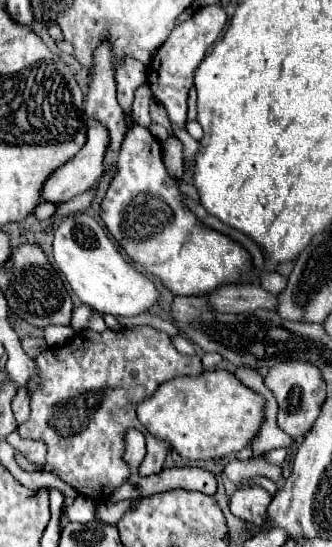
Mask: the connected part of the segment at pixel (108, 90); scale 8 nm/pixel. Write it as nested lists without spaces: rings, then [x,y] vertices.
[[[101,40],[99,48],[93,54],[93,70],[89,72],[89,92],[85,96],[85,114],[101,124],[105,124],[109,128],[109,150],[105,156],[105,170],[115,168],[117,164],[117,154],[121,150],[121,142],[125,138],[125,124],[123,124],[123,110],[117,104],[117,96],[115,96],[115,62],[113,62],[113,50],[109,46],[109,42]]]

